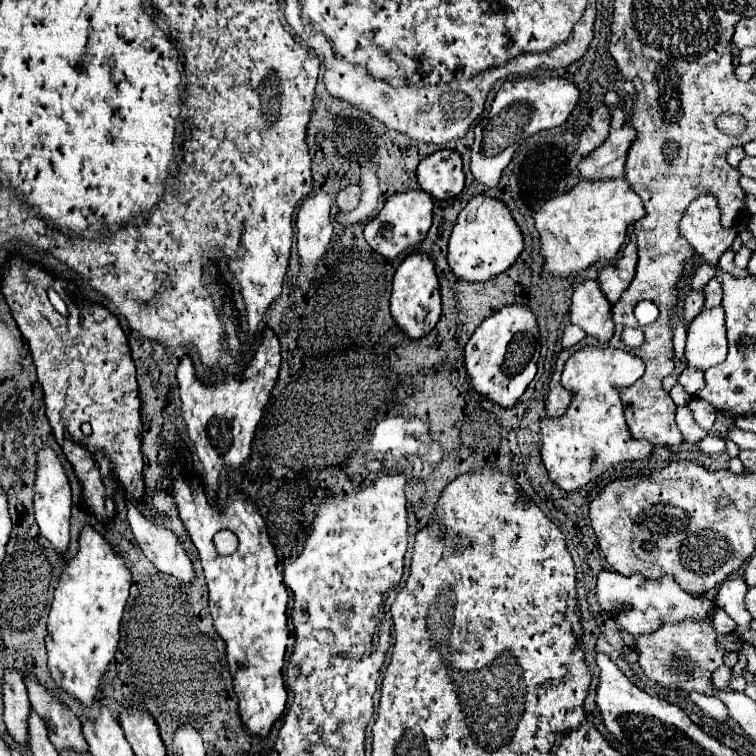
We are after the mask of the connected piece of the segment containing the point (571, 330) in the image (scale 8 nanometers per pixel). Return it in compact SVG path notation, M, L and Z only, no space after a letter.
M569 324L564 329L561 343L563 343L563 347L565 347L565 349L569 349L569 347L573 347L575 343L579 343L583 337L585 337L585 331L583 331L583 329L579 329L576 325Z

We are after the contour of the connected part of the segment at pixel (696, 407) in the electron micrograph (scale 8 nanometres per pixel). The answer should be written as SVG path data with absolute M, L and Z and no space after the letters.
M691 399L687 407L689 407L689 411L693 413L695 423L697 423L699 427L703 427L709 437L723 437L721 433L713 431L713 423L715 423L715 417L717 417L717 411L715 411L713 405L709 405L709 403L701 401L701 399Z

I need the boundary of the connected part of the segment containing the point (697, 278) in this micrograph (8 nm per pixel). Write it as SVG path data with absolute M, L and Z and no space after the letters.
M701 265L701 267L695 271L693 279L691 279L691 291L701 291L701 289L709 283L709 279L711 279L713 275L715 275L715 267Z

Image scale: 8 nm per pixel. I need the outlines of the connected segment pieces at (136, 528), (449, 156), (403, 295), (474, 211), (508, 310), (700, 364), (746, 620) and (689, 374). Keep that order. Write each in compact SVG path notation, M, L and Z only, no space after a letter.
M131 503L127 505L127 519L141 551L161 573L175 577L179 583L191 583L195 579L185 549L167 527L149 521Z
M443 149L429 155L417 167L417 181L419 189L429 193L433 199L443 201L459 195L465 185L459 153Z
M409 255L395 271L393 293L391 293L391 317L407 337L413 341L431 333L441 315L441 295L439 281L435 275L433 261L427 255Z
M489 195L473 197L465 209L459 213L459 219L449 237L447 263L455 277L463 281L491 281L499 273L507 271L523 251L523 235L513 221L509 209Z
M507 305L487 317L465 347L465 369L471 391L509 409L523 395L537 373L539 329L533 313L523 305Z
M723 309L701 311L687 331L685 359L689 365L707 371L713 365L723 363L727 357L727 337Z
M729 577L719 587L719 593L715 599L715 603L719 607L723 607L729 613L729 617L737 623L737 629L735 629L737 637L741 637L745 631L749 631L749 625L751 625L751 615L745 607L745 593L747 593L747 585L745 585L743 577Z
M689 365L683 369L683 373L679 375L679 383L685 387L685 391L693 397L703 385L705 385L705 381L703 381L703 373L699 373L697 369L691 369Z

